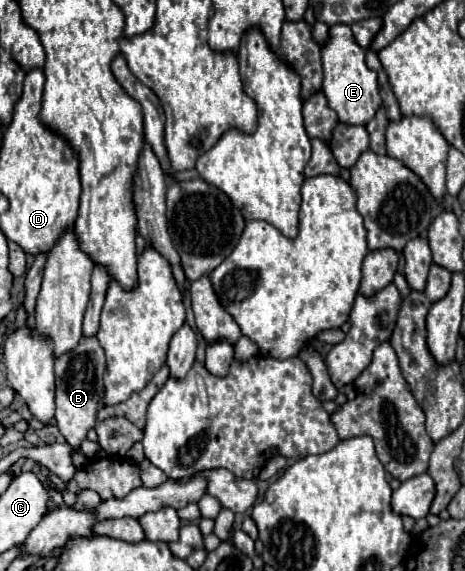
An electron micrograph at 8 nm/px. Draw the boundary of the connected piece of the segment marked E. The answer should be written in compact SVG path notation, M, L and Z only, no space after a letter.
M345 23L329 29L329 39L323 47L323 73L323 93L329 107L339 115L339 121L349 125L365 125L381 105L377 73L365 65L365 51L355 43L351 27Z

